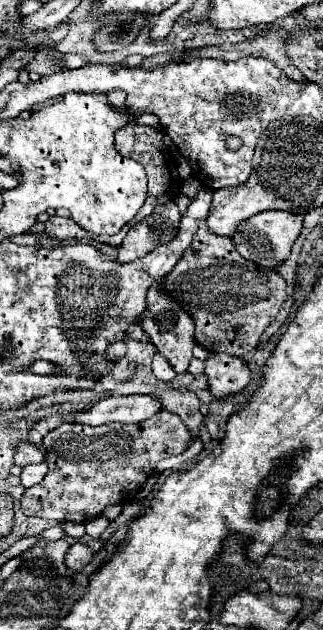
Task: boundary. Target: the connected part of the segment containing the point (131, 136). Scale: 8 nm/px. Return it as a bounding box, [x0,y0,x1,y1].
[114,122,181,220]

